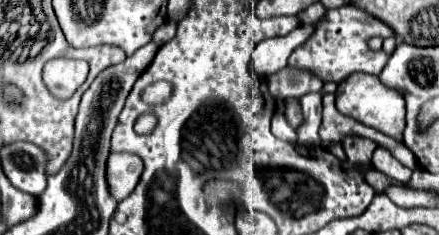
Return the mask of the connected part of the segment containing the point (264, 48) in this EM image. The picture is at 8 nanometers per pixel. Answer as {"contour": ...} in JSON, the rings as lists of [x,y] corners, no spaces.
{"contour":[[[300,24],[295,31],[283,37],[273,37],[261,41],[251,57],[251,69],[261,77],[269,77],[287,67],[287,57],[295,51],[295,47],[303,45],[307,37],[311,37],[314,26]]]}

